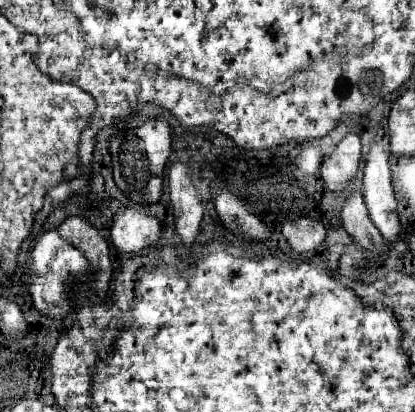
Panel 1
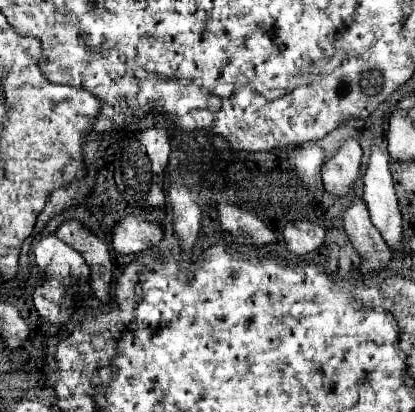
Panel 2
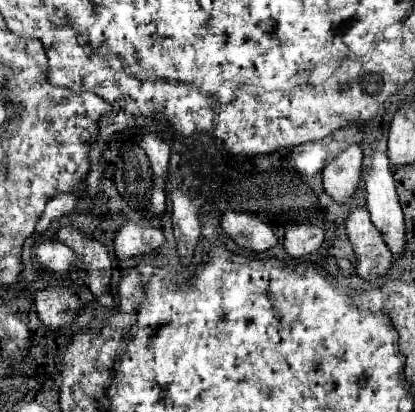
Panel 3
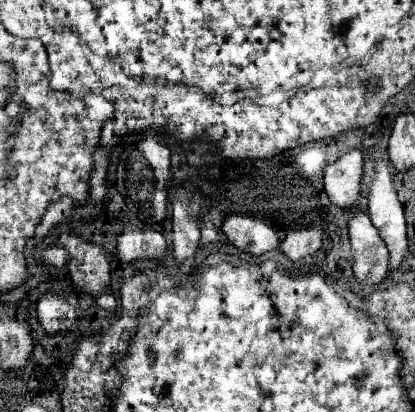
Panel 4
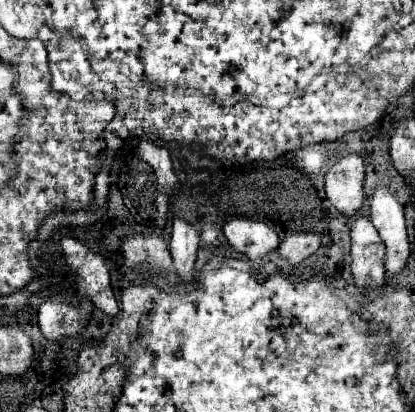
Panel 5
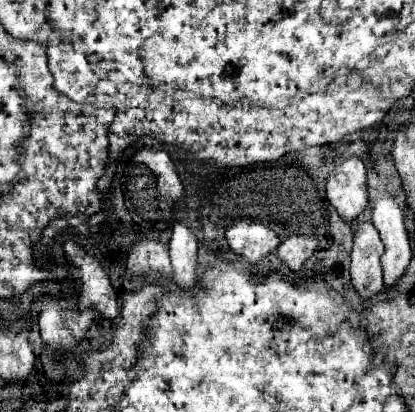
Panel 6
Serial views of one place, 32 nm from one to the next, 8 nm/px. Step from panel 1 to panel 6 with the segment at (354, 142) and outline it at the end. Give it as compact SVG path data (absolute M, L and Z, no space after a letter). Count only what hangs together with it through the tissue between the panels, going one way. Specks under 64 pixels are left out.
M356 156L340 162L326 180L326 198L344 220L354 220L368 204L364 162Z

